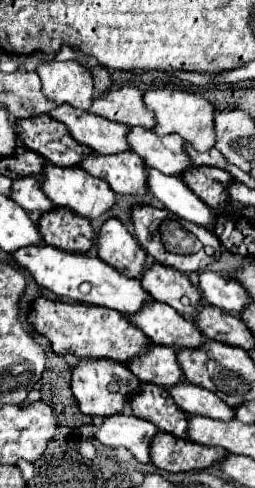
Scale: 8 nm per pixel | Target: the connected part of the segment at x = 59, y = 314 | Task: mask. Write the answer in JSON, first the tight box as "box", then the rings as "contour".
{"box":[28,298,150,364],"contour":[[[36,298],[30,306],[28,322],[34,326],[38,334],[50,340],[52,350],[56,354],[74,354],[78,358],[112,358],[126,364],[132,356],[144,352],[146,344],[150,342],[148,336],[140,328],[130,324],[120,312],[104,306]]]}

